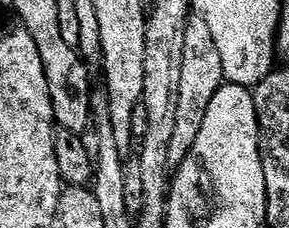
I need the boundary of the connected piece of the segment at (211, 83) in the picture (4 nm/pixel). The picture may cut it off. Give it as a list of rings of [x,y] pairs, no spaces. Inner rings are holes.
[[[198,20],[188,21],[183,29],[183,51],[179,61],[179,77],[175,87],[175,119],[173,120],[173,140],[169,140],[169,156],[172,163],[183,161],[193,148],[193,140],[201,130],[201,120],[205,118],[205,108],[209,108],[209,100],[225,85],[220,57],[209,36],[205,24]]]

